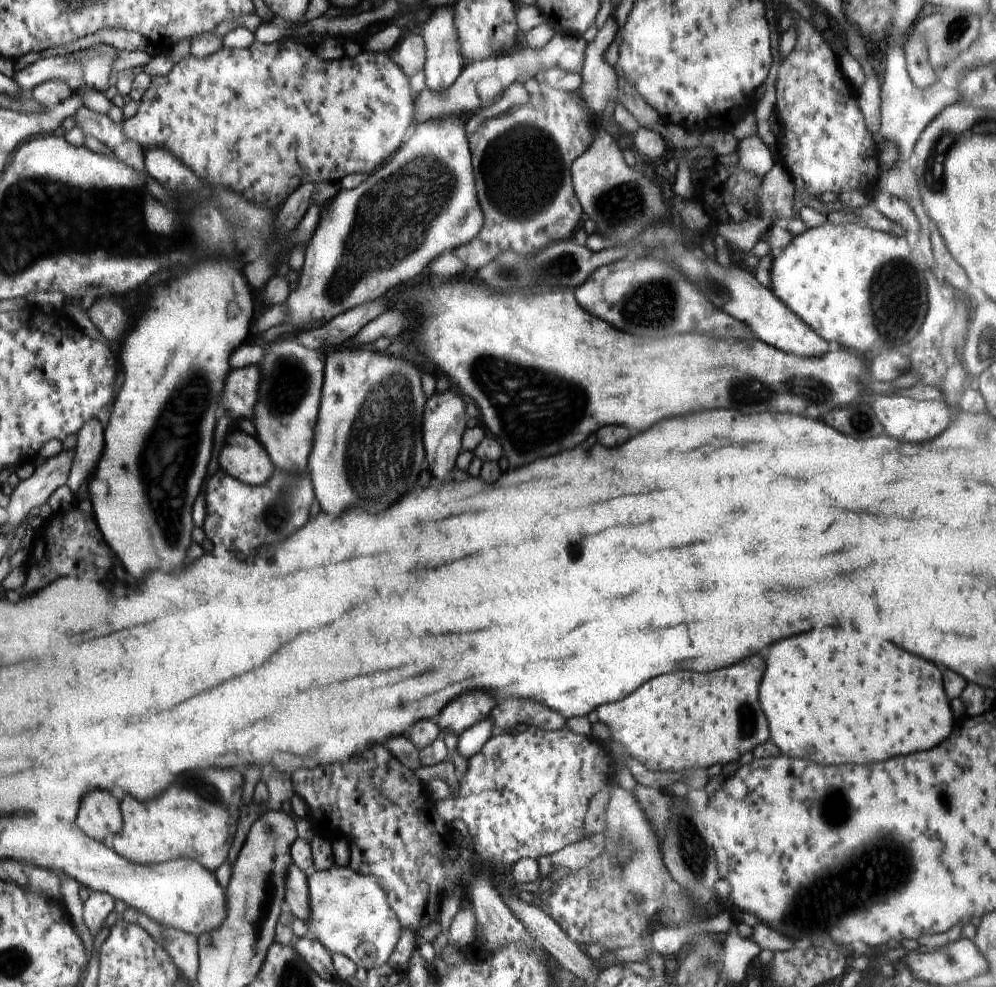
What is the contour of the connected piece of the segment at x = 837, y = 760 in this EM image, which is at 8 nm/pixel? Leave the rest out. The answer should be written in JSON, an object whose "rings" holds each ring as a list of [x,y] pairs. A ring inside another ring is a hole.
{"rings":[[[852,624],[826,626],[818,632],[810,630],[810,632],[792,636],[792,638],[782,638],[782,642],[776,642],[774,646],[770,646],[770,652],[766,656],[766,672],[764,672],[764,678],[760,684],[760,704],[768,718],[770,738],[780,748],[780,752],[790,758],[804,758],[804,760],[810,758],[818,764],[844,764],[844,762],[866,764],[866,762],[882,762],[882,760],[894,758],[894,756],[906,756],[906,754],[920,752],[920,750],[930,750],[930,748],[938,746],[952,730],[952,712],[948,706],[948,698],[942,690],[942,676],[940,676],[938,666],[900,650],[898,646],[894,646],[888,640],[872,640],[866,634],[862,634],[860,630],[856,630]]]}

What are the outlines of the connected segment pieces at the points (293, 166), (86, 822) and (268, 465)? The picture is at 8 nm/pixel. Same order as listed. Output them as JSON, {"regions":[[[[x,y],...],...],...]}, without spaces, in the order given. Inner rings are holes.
{"regions":[[[[281,38],[272,43],[261,43],[255,40],[245,49],[222,47],[213,55],[204,58],[196,58],[192,53],[182,57],[180,62],[174,63],[168,75],[155,75],[151,78],[150,87],[143,94],[136,114],[129,119],[124,119],[121,125],[124,127],[126,136],[137,142],[142,150],[158,147],[160,144],[164,150],[176,154],[175,157],[188,168],[192,168],[194,174],[202,178],[204,182],[212,186],[224,186],[228,190],[238,190],[238,194],[246,194],[250,202],[258,202],[262,206],[270,206],[270,210],[272,208],[278,210],[280,204],[286,200],[286,196],[292,194],[300,184],[322,182],[322,176],[328,182],[338,182],[340,178],[354,174],[354,172],[372,172],[378,164],[384,164],[384,160],[388,161],[388,156],[402,146],[404,132],[412,122],[414,118],[412,118],[412,98],[410,98],[408,78],[386,54],[360,52],[356,58],[324,60],[314,56],[306,48],[300,48],[298,42]]],[[[94,790],[94,794],[90,794],[90,798],[86,798],[86,802],[82,802],[82,814],[78,814],[76,824],[91,839],[109,844],[111,838],[123,829],[124,818],[118,808],[118,800],[110,792]]],[[[239,428],[230,429],[218,452],[220,470],[242,482],[261,485],[274,474],[273,462],[254,436]]]]}

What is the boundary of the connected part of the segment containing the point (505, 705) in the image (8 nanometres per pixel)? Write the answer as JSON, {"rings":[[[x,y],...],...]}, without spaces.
{"rings":[[[506,698],[502,704],[496,704],[488,720],[492,720],[492,726],[500,732],[508,732],[516,724],[530,724],[530,726],[538,726],[554,732],[566,724],[566,720],[560,714],[544,706],[538,706],[534,702],[516,700],[516,698],[514,700]]]}

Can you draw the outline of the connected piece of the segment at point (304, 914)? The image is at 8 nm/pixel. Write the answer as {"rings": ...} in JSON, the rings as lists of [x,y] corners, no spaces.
{"rings":[[[290,864],[287,869],[287,880],[286,880],[286,894],[285,894],[285,905],[290,907],[292,914],[303,920],[307,924],[307,920],[309,917],[310,910],[310,902],[309,902],[309,886],[308,886],[308,878],[305,871],[303,871],[299,866],[294,864]]]}

